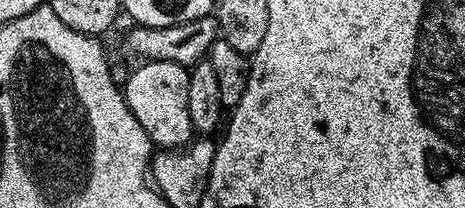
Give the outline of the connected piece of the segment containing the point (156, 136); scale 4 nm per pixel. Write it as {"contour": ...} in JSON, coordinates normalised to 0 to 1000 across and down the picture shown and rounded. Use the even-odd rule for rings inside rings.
{"contour":[[[312,293],[295,317],[277,361],[275,394],[262,409],[271,495],[280,534],[288,534],[288,572],[305,591],[305,630],[314,630],[338,721],[396,712],[417,659],[404,524],[404,332],[383,303],[355,293]]]}

